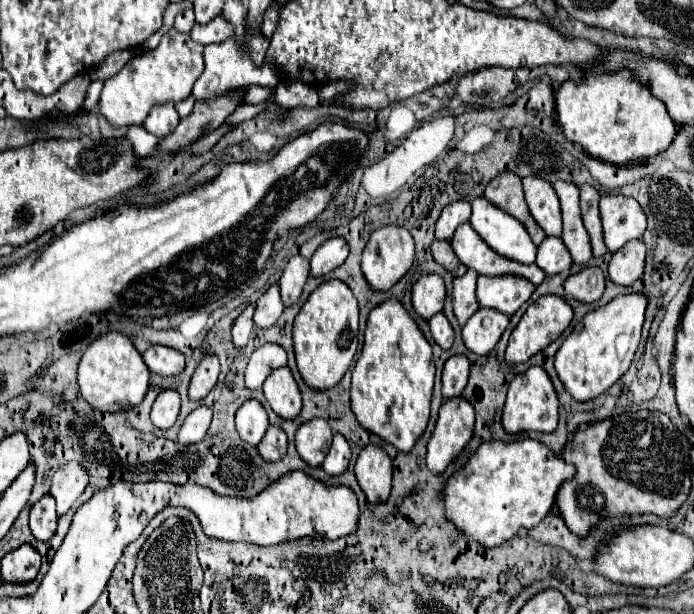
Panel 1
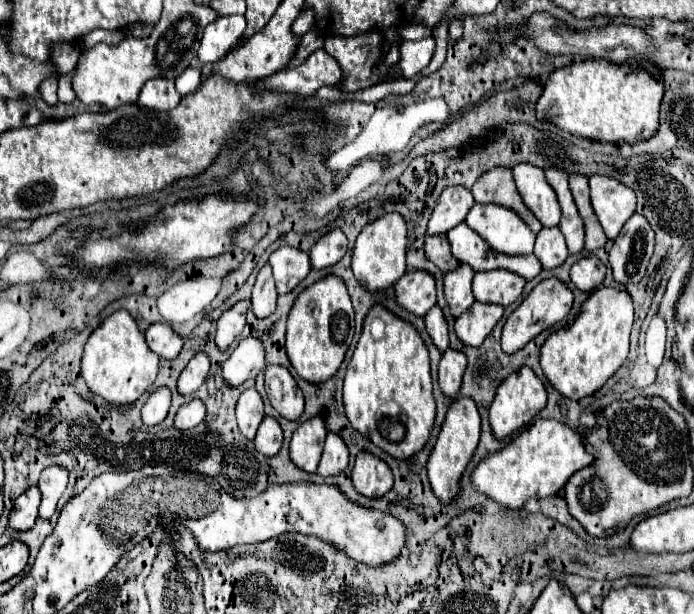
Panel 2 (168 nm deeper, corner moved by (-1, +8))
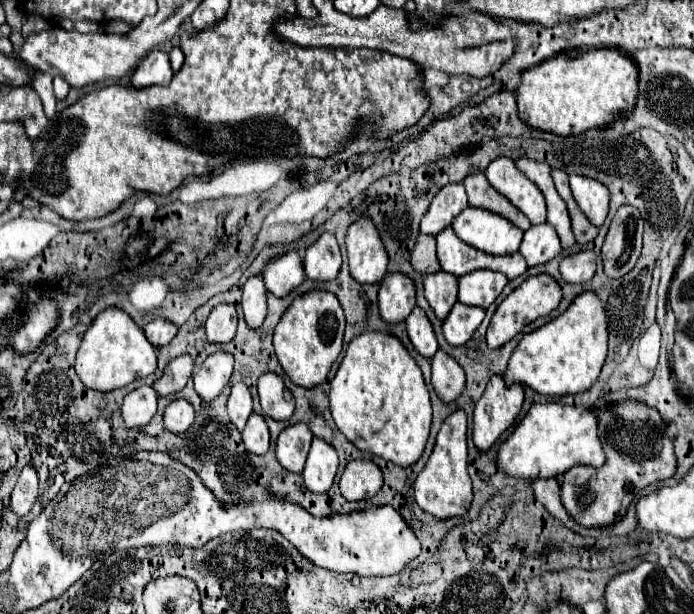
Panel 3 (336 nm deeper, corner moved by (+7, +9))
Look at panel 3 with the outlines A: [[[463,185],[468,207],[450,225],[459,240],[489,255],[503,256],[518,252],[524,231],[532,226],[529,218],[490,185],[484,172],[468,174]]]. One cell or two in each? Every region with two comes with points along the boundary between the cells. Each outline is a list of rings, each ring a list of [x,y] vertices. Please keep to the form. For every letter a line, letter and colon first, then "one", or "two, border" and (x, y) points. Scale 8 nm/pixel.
A: two, border (468, 206), (476, 206), (495, 212), (512, 222), (523, 232)

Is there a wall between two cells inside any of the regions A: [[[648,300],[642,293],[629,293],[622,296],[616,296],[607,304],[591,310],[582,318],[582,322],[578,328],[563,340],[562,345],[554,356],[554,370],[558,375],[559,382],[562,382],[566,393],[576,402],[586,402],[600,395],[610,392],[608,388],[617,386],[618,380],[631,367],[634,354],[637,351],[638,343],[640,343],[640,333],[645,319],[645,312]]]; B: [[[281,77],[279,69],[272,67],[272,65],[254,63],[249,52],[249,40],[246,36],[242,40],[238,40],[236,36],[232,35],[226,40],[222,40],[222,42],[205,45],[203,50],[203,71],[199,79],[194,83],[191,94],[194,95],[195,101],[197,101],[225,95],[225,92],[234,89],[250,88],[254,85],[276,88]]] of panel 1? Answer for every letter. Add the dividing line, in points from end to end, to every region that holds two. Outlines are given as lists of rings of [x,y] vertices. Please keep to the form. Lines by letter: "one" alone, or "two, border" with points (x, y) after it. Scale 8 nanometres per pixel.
A: one
B: one

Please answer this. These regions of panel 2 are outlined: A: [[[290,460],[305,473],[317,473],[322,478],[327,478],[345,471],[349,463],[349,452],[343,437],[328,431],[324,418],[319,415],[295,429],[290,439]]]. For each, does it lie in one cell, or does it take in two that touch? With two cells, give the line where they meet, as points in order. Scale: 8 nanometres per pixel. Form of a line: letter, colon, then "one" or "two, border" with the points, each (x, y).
A: two, border (328, 431), (323, 441), (322, 453), (316, 468), (317, 472)

